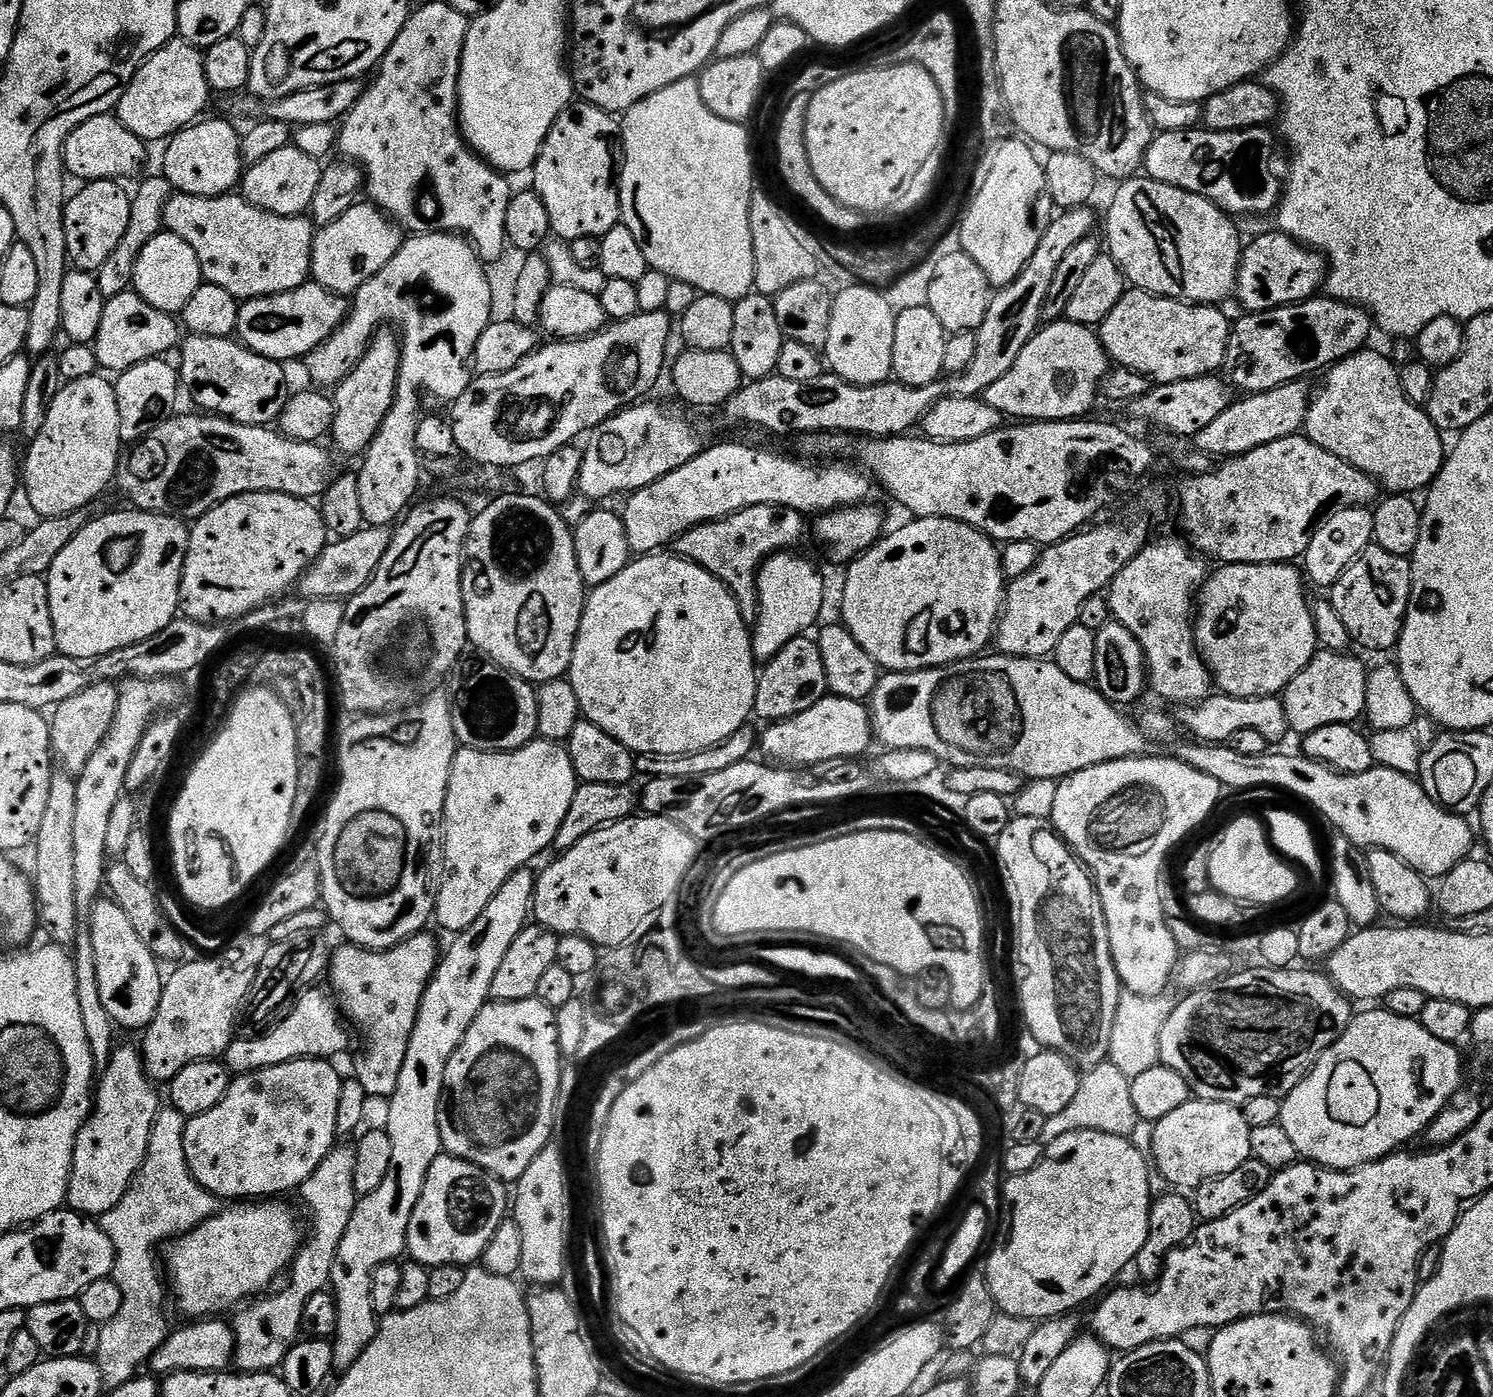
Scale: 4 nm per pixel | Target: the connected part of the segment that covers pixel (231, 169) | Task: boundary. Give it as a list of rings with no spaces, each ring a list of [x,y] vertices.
[[[201,119],[191,126],[182,129],[167,141],[168,149],[164,152],[164,168],[162,175],[172,183],[173,189],[185,192],[191,196],[227,196],[233,191],[232,188],[241,183],[242,173],[246,165],[240,157],[241,133],[228,120]]]

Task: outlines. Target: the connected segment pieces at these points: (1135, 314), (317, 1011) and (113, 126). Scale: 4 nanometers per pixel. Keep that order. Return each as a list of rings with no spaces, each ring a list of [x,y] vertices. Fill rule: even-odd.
[[[1128,290],[1118,306],[1114,306],[1114,310],[1110,310],[1110,314],[1106,314],[1104,321],[1098,325],[1098,335],[1113,365],[1142,374],[1156,384],[1182,382],[1186,378],[1210,376],[1223,369],[1230,319],[1220,311],[1224,310],[1211,304],[1186,304],[1165,296],[1151,296],[1149,292]]]
[[[313,986],[301,992],[300,999],[292,1008],[292,1013],[283,1022],[267,1029],[263,1034],[252,1034],[256,1036],[248,1036],[245,1040],[234,1038],[222,1057],[222,1062],[228,1067],[228,1071],[233,1074],[257,1072],[291,1060],[336,1058],[332,1056],[346,1051],[349,1025],[342,1019],[337,1001],[327,991],[325,992],[320,986]]]
[[[115,115],[99,116],[90,118],[90,122],[82,122],[82,126],[78,126],[78,130],[70,134],[64,144],[64,166],[67,175],[77,176],[80,182],[128,182],[131,176],[139,177],[145,171],[143,168],[148,160],[148,148],[149,145],[139,140],[130,130],[126,130],[126,126],[122,126]]]

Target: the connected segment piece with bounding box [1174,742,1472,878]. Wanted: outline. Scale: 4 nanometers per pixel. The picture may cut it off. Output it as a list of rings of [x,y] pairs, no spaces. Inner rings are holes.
[[[1191,742],[1192,744],[1180,744],[1174,752],[1175,759],[1181,760],[1186,766],[1190,766],[1194,770],[1198,770],[1202,774],[1210,774],[1210,778],[1214,778],[1225,789],[1228,788],[1281,788],[1284,792],[1289,792],[1292,796],[1297,796],[1300,800],[1305,800],[1312,808],[1317,808],[1330,823],[1333,824],[1335,831],[1341,836],[1345,836],[1363,850],[1371,850],[1374,848],[1381,848],[1390,854],[1398,854],[1398,858],[1402,858],[1402,862],[1406,862],[1414,870],[1418,870],[1426,878],[1442,878],[1450,870],[1454,870],[1454,866],[1458,866],[1458,862],[1469,859],[1472,848],[1472,828],[1467,823],[1469,822],[1465,817],[1456,815],[1455,812],[1447,812],[1447,810],[1440,804],[1436,804],[1426,794],[1426,790],[1420,785],[1419,779],[1416,776],[1407,776],[1398,770],[1390,770],[1389,768],[1381,768],[1373,766],[1370,770],[1366,770],[1362,774],[1344,774],[1343,772],[1335,772],[1333,768],[1327,768],[1324,764],[1319,764],[1316,760],[1311,760],[1309,756],[1297,754],[1297,756],[1287,756],[1284,752],[1276,752],[1280,750],[1269,750],[1262,756],[1247,756],[1246,754],[1238,754],[1227,744],[1205,744],[1203,742]]]

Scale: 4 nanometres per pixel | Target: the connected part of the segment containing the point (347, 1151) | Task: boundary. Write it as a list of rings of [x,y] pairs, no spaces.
[[[337,1143],[332,1151],[326,1154],[326,1158],[322,1158],[318,1170],[314,1170],[314,1174],[300,1185],[298,1196],[304,1199],[304,1204],[308,1207],[312,1229],[309,1232],[307,1229],[306,1239],[301,1243],[300,1250],[290,1265],[292,1277],[289,1278],[288,1285],[281,1292],[273,1291],[268,1294],[273,1296],[265,1295],[257,1299],[253,1303],[257,1303],[253,1308],[245,1307],[240,1310],[245,1312],[235,1313],[237,1316],[236,1320],[234,1319],[236,1331],[234,1364],[240,1372],[270,1372],[279,1369],[286,1354],[301,1339],[300,1323],[306,1302],[310,1302],[314,1294],[329,1287],[334,1254],[338,1254],[342,1234],[346,1234],[346,1226],[350,1226],[350,1218],[356,1209],[358,1197],[354,1190],[355,1157],[356,1150],[351,1143]]]

